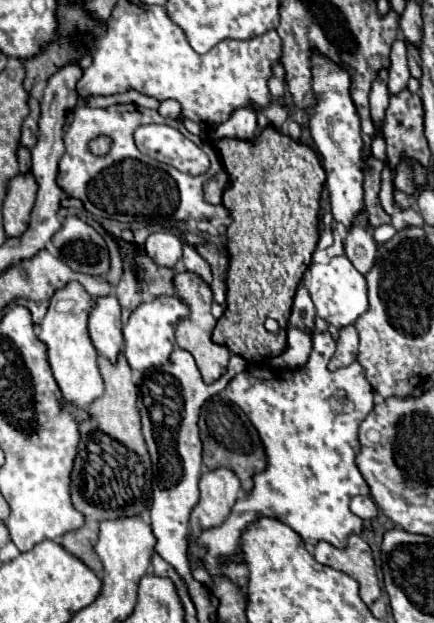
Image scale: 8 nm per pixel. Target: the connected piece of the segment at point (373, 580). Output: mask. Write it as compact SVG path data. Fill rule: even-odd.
M350 535L344 549L332 547L326 541L316 545L314 557L318 563L344 571L360 583L360 597L366 605L372 605L380 597L380 585L376 577L376 565L366 541L358 535Z

